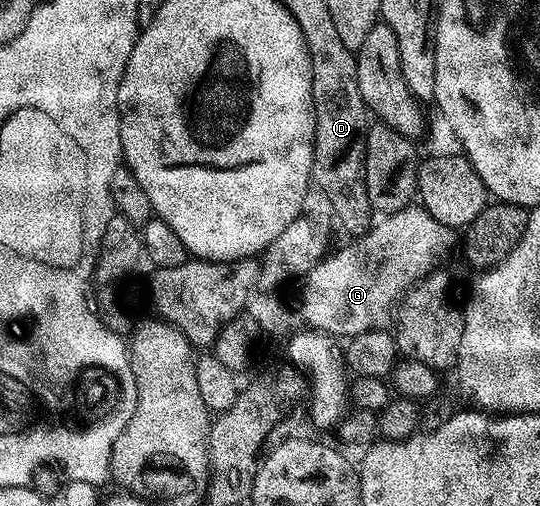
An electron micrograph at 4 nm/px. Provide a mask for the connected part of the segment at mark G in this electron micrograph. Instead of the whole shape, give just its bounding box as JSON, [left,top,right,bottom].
[301,206,447,338]

